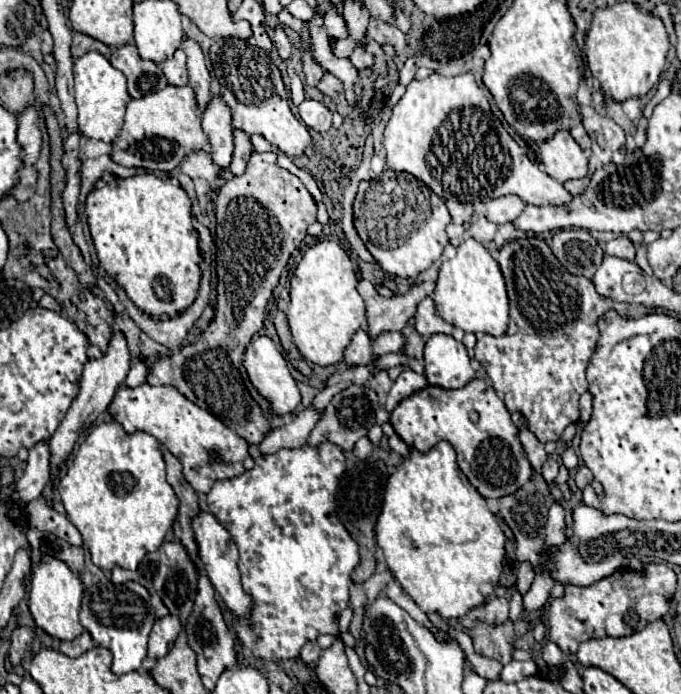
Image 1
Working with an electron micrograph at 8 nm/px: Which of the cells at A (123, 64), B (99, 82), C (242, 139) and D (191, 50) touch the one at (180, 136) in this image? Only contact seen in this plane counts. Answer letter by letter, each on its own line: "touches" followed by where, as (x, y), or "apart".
A: touches (149, 93)
B: touches (123, 121)
C: apart
D: touches (195, 99)

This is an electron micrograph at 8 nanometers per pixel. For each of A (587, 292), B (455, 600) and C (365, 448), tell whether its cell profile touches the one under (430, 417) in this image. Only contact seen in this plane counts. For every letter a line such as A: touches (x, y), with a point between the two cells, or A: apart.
A: touches (498, 396)
B: touches (457, 464)
C: apart

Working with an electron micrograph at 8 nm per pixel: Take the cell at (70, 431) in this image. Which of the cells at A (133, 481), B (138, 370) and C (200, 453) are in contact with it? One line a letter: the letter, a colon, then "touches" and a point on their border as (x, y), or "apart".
A: touches (78, 440)
B: touches (126, 374)
C: touches (113, 397)

